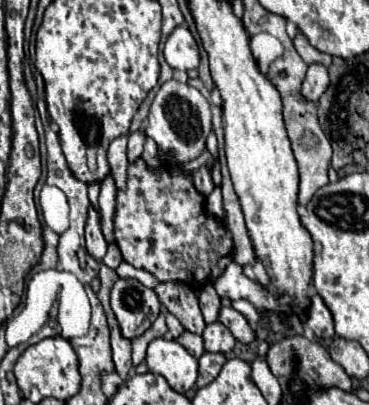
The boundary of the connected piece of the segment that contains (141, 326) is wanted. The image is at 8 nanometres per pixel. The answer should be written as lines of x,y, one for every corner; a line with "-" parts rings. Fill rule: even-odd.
117,279
111,289
111,309
125,339
141,337
161,311
161,303
153,289
143,287
135,279

